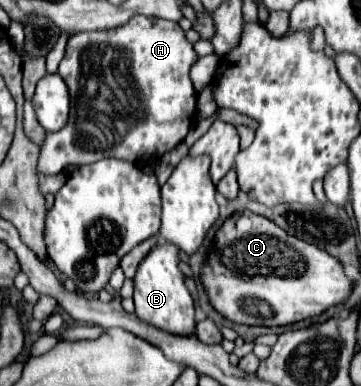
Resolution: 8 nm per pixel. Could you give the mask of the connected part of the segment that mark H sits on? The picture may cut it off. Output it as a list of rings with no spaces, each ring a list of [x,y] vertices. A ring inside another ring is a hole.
[[[133,16],[127,24],[113,30],[73,34],[59,64],[59,76],[65,80],[71,94],[69,122],[59,132],[47,134],[39,154],[37,172],[59,174],[67,164],[85,166],[109,156],[127,162],[145,162],[157,160],[165,152],[173,150],[177,144],[183,142],[193,124],[197,98],[193,82],[189,78],[189,70],[197,60],[199,56],[195,54],[193,44],[185,38],[181,26],[177,22],[161,18]],[[103,86],[109,88],[109,96],[103,96]],[[133,88],[139,92],[139,96],[131,96]]]

